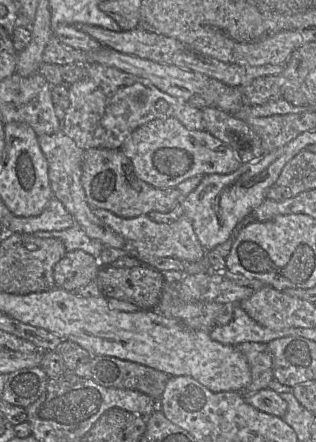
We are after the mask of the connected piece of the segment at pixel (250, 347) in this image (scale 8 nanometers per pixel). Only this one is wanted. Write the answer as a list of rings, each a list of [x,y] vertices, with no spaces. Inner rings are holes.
[[[245,342],[235,346],[244,355],[251,372],[250,383],[240,391],[243,397],[268,388],[274,379],[272,355],[266,343]]]

